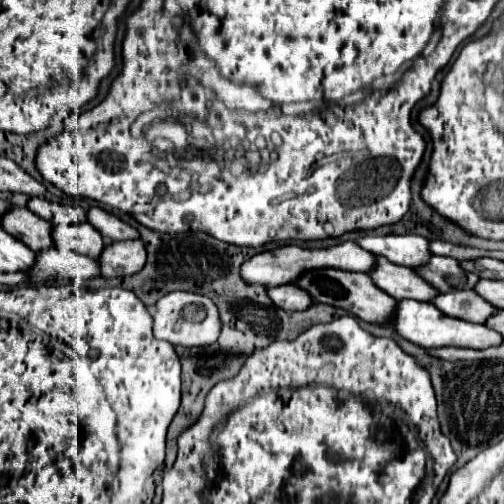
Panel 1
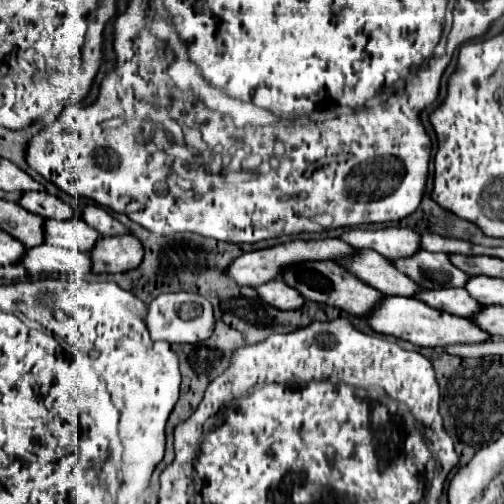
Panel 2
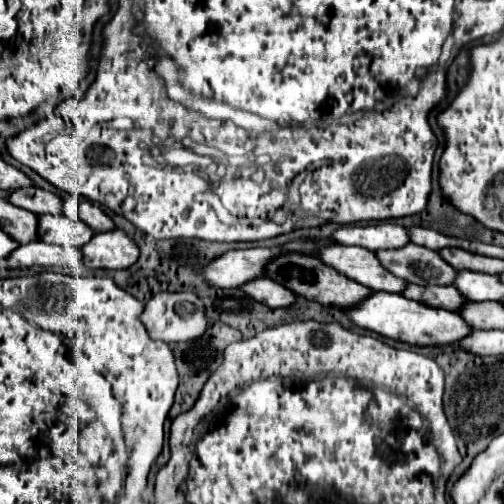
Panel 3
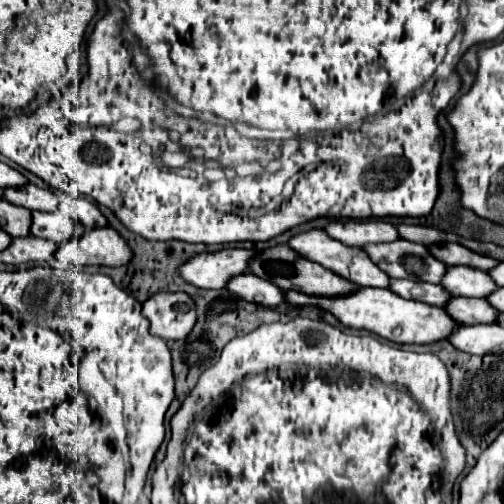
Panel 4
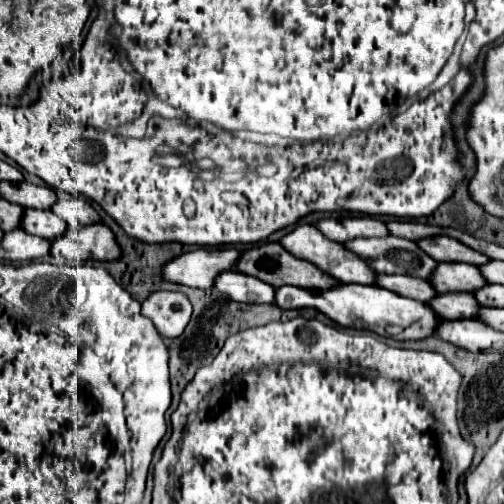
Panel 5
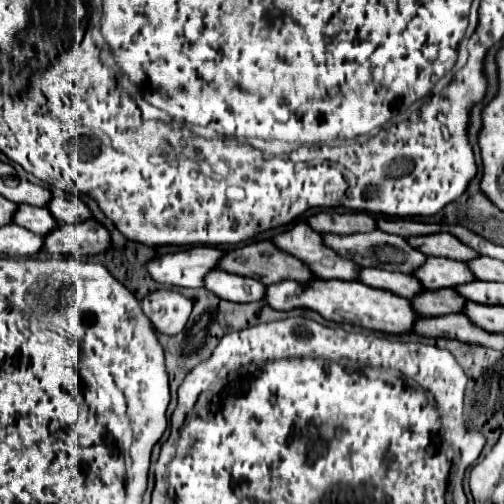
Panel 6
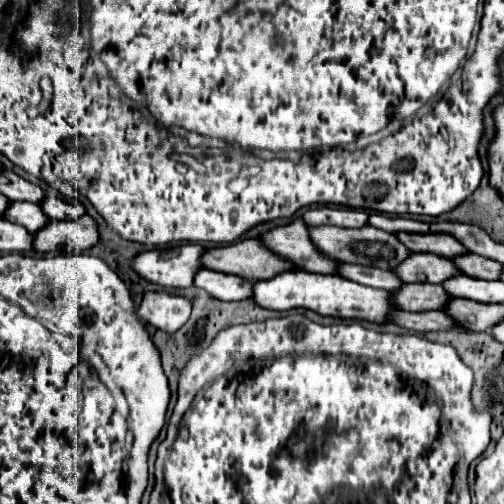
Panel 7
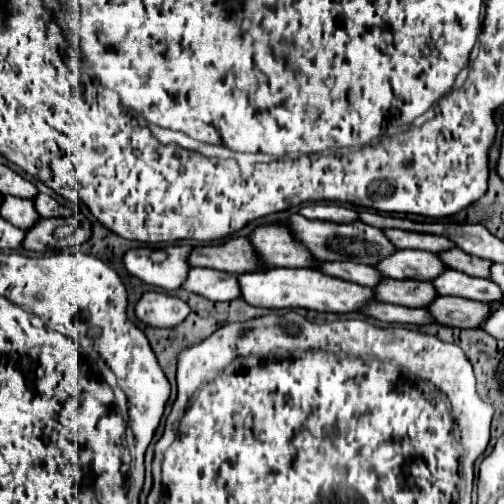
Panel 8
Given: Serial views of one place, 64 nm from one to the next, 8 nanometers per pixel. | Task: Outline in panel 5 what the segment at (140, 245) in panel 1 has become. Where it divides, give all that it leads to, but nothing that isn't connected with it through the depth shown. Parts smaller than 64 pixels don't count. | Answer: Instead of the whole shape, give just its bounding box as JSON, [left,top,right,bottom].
[50,224,122,262]

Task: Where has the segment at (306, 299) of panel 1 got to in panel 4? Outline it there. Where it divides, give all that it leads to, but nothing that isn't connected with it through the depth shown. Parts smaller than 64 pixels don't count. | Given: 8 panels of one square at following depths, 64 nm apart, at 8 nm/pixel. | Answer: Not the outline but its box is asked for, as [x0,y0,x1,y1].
[226,274,286,306]

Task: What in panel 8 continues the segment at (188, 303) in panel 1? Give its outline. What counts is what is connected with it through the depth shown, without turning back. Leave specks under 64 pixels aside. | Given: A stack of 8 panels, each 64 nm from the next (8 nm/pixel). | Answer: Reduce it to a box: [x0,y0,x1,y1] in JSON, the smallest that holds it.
[136,292,190,328]

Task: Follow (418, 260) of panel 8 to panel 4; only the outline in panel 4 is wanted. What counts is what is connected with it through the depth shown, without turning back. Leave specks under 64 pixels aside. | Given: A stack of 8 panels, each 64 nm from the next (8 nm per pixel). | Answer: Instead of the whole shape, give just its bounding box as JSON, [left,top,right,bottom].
[442,268,496,298]

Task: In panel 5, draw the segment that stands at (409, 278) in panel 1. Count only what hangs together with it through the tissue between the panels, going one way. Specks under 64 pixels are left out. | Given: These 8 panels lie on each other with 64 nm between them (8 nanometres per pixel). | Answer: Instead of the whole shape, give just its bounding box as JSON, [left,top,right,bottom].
[280,224,378,286]

